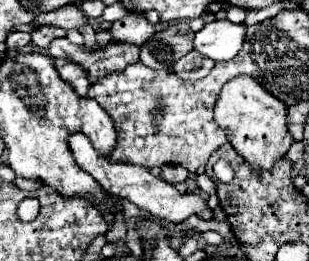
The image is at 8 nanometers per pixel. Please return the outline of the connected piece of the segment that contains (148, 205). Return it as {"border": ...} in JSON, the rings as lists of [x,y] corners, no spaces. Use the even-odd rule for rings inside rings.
{"border":[[[73,132],[73,134],[69,134],[67,142],[69,142],[69,148],[71,148],[77,164],[87,174],[91,174],[105,192],[109,192],[111,196],[125,198],[125,200],[133,202],[135,206],[139,206],[145,212],[149,212],[153,218],[175,222],[175,224],[183,222],[191,214],[197,214],[203,220],[213,218],[213,212],[207,208],[207,202],[201,196],[197,196],[197,194],[181,194],[173,184],[169,184],[169,182],[153,176],[149,170],[139,170],[141,166],[131,166],[131,164],[125,164],[125,162],[113,162],[109,156],[97,154],[85,134]]]}

